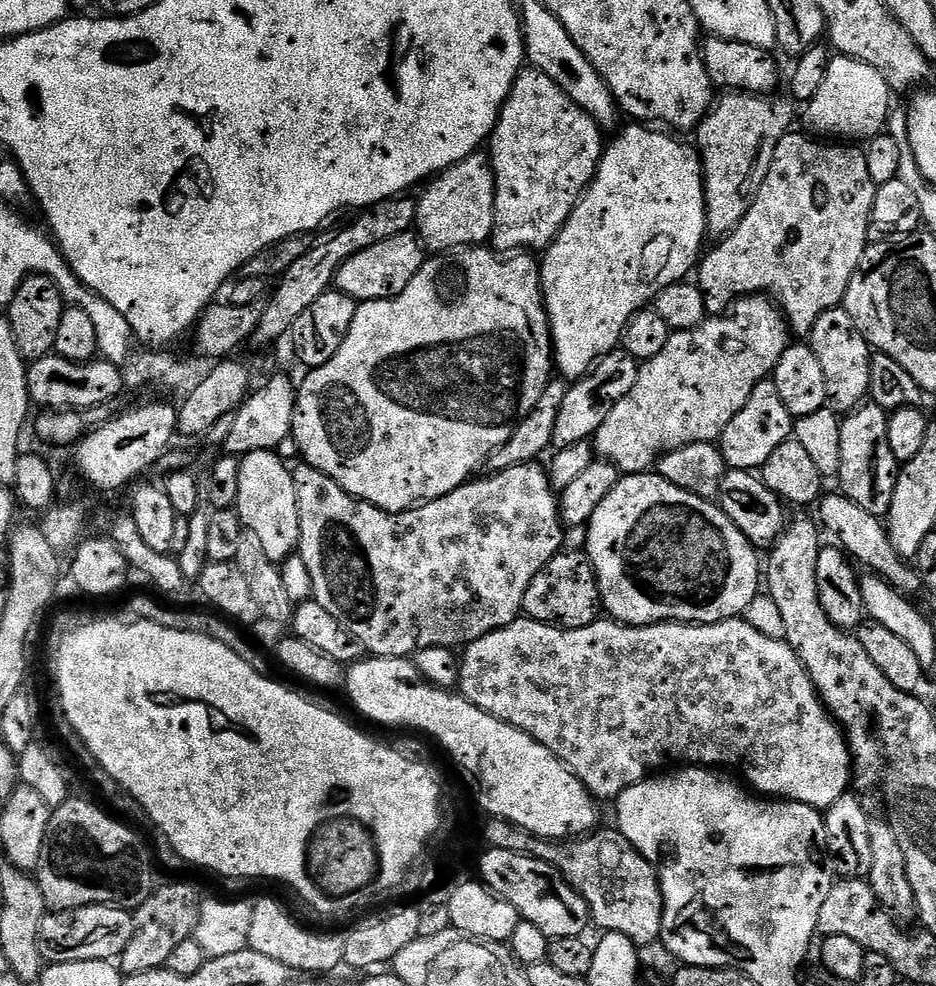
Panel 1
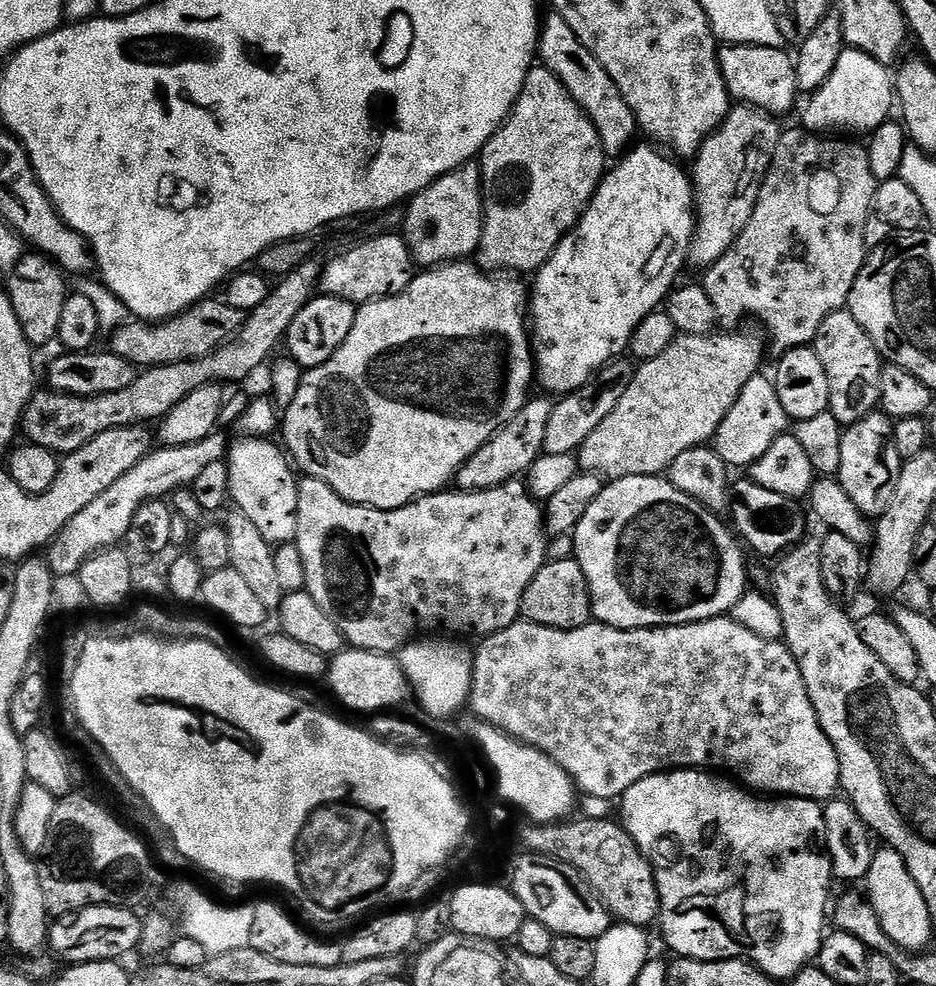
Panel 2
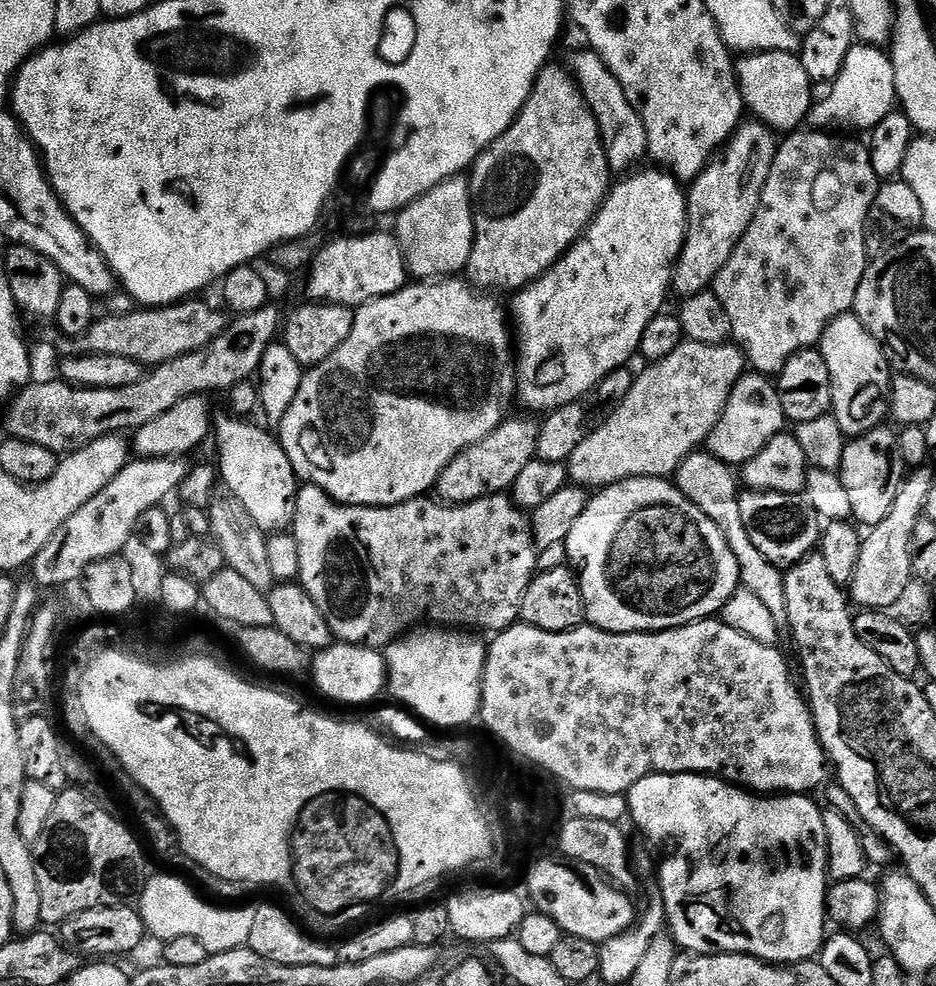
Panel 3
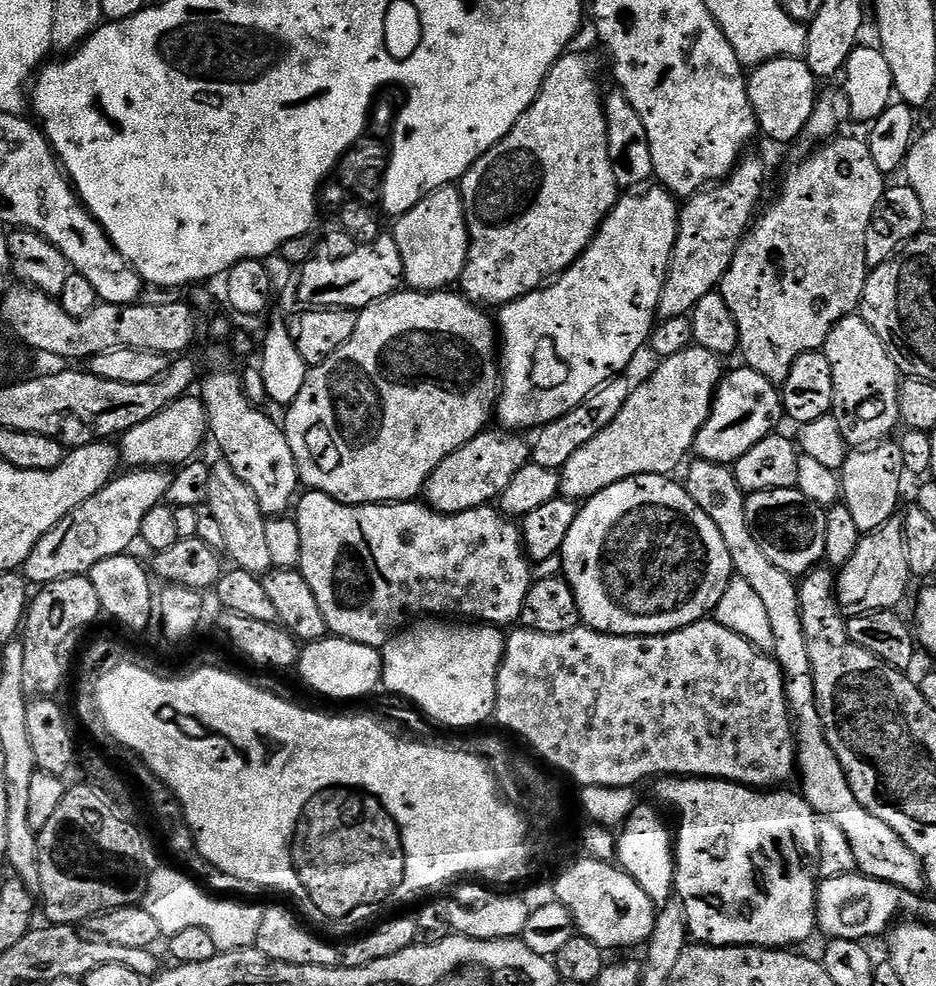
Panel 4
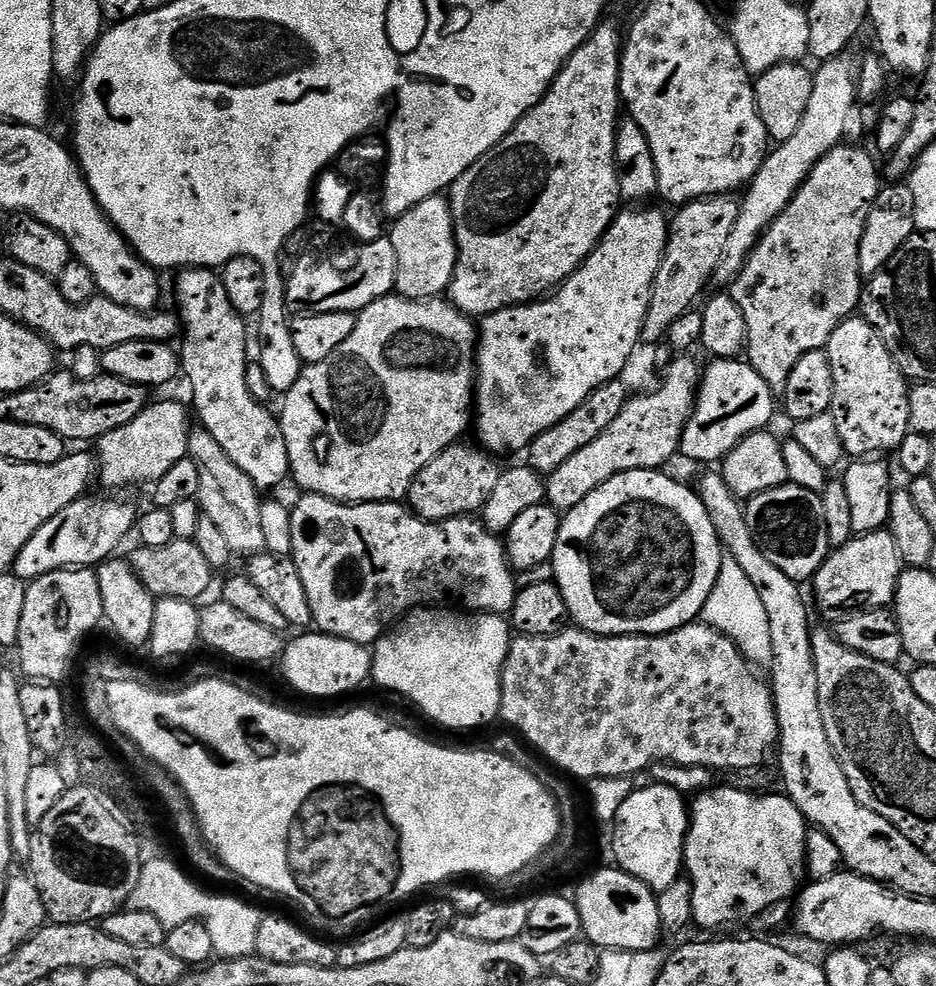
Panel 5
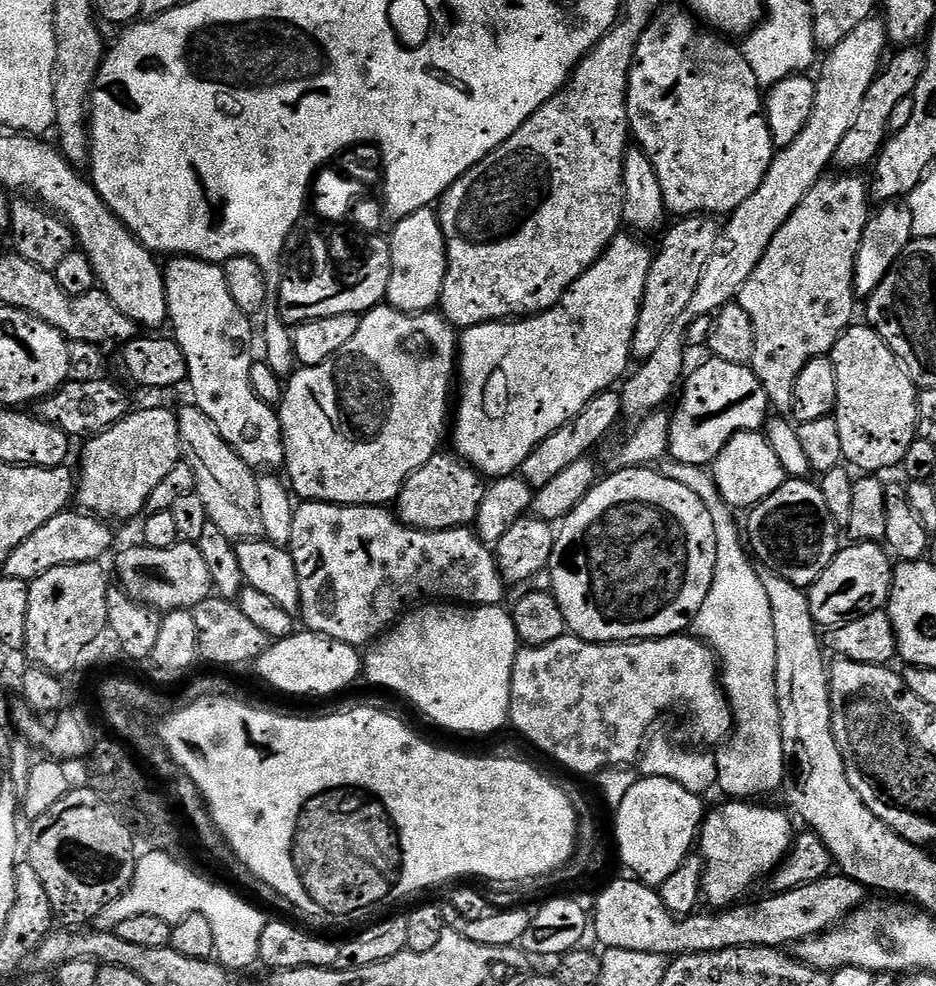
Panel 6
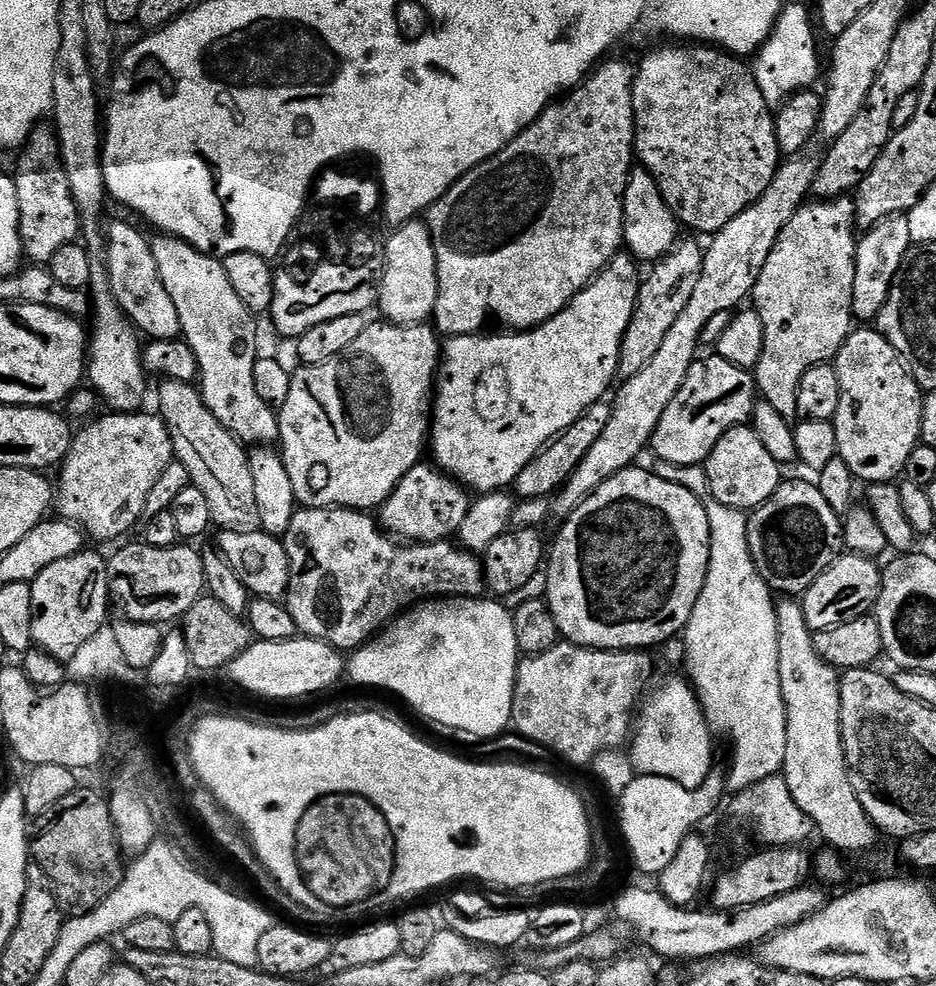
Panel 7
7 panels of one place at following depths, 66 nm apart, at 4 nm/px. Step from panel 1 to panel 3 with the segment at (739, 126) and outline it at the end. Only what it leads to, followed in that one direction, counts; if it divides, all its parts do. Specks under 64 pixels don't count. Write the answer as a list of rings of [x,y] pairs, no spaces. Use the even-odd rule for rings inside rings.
[[[741,123],[736,133],[728,139],[727,144],[717,151],[702,170],[702,174],[698,174],[698,178],[691,181],[687,189],[688,233],[680,257],[676,260],[676,268],[672,271],[671,291],[675,295],[677,292],[677,297],[693,296],[711,289],[718,270],[722,270],[722,266],[730,262],[730,254],[734,254],[734,246],[738,246],[742,234],[746,234],[750,222],[754,222],[754,214],[758,214],[762,190],[766,186],[766,178],[770,178],[770,166],[774,162],[774,154],[778,147],[778,136],[765,124],[751,123]]]

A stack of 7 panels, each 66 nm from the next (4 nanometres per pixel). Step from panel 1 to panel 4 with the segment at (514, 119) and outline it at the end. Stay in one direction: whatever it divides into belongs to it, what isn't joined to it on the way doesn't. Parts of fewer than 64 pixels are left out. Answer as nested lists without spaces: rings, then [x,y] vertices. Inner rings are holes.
[[[575,50],[565,52],[558,58],[558,62],[554,62],[550,74],[546,74],[544,86],[538,98],[530,106],[530,110],[526,110],[526,114],[522,114],[522,118],[518,118],[518,122],[510,130],[510,134],[506,134],[506,138],[502,138],[502,142],[495,144],[489,152],[482,154],[482,158],[478,158],[478,162],[474,162],[474,166],[465,174],[464,179],[459,181],[458,187],[464,203],[464,217],[468,227],[468,261],[458,281],[458,288],[473,304],[496,310],[526,294],[535,292],[545,282],[551,281],[561,272],[566,271],[588,249],[590,242],[600,231],[600,223],[608,217],[610,210],[614,210],[616,201],[622,195],[622,189],[616,185],[614,170],[610,166],[608,123],[604,117],[604,100],[602,92],[600,96],[599,80],[600,64],[590,53],[575,52]]]

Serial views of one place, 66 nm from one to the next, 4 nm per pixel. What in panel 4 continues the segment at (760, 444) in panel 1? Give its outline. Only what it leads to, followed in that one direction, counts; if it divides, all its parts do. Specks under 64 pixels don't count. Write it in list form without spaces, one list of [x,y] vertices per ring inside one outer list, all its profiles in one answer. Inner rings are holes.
[[[739,367],[733,372],[731,369],[716,388],[716,397],[712,400],[710,414],[706,418],[702,430],[698,430],[694,452],[699,459],[709,460],[715,464],[735,465],[736,460],[742,458],[742,454],[746,454],[746,450],[750,450],[750,446],[758,446],[758,442],[762,442],[762,438],[773,435],[777,431],[776,423],[782,420],[780,388],[771,384],[766,378],[762,378],[762,374],[758,374],[753,368]]]

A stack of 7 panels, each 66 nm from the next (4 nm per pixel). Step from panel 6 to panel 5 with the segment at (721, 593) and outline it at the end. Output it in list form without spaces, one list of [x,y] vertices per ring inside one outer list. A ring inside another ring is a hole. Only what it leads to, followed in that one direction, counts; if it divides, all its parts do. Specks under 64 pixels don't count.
[[[725,555],[718,582],[702,613],[703,623],[718,630],[726,638],[736,643],[736,649],[753,665],[767,665],[772,658],[772,643],[770,642],[770,618],[766,614],[766,606],[762,606],[762,598],[758,598],[758,590],[754,590],[754,582],[746,578],[742,566],[732,556]]]

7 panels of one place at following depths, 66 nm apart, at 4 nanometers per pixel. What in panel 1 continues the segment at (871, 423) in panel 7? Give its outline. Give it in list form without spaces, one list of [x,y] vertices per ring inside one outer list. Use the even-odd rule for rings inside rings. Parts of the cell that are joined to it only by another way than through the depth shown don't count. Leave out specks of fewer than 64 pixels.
[[[844,307],[831,308],[814,322],[810,337],[814,354],[818,354],[818,363],[822,365],[822,374],[826,374],[827,407],[837,414],[855,412],[869,399],[870,362],[874,352],[868,339],[854,326],[854,318]]]

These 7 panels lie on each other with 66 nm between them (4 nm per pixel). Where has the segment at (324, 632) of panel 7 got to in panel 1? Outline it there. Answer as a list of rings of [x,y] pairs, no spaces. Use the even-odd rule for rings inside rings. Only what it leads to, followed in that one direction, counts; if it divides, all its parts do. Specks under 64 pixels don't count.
[[[536,462],[519,464],[501,472],[492,472],[489,480],[473,479],[450,494],[439,496],[436,500],[427,501],[406,512],[384,512],[373,504],[367,504],[365,500],[357,500],[346,490],[342,490],[342,486],[338,486],[338,482],[334,482],[326,474],[314,470],[309,464],[301,463],[300,469],[297,467],[292,473],[298,494],[298,518],[300,519],[298,554],[302,562],[306,562],[306,570],[309,571],[312,599],[318,602],[318,606],[323,606],[333,618],[338,618],[340,625],[350,630],[350,634],[360,643],[361,649],[373,656],[412,658],[417,652],[427,648],[460,650],[494,630],[510,626],[521,615],[524,595],[530,582],[534,582],[536,575],[556,557],[564,543],[564,528],[560,522],[558,496],[552,491],[547,471],[543,467],[540,469],[540,466]]]

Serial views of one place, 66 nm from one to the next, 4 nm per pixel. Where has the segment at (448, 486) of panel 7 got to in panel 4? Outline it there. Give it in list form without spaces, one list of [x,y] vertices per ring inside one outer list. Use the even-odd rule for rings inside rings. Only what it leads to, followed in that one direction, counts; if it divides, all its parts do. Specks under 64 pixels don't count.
[[[508,430],[492,431],[479,432],[473,440],[466,442],[466,446],[454,450],[454,454],[450,454],[450,458],[442,458],[442,462],[434,470],[434,474],[430,474],[430,478],[424,483],[423,503],[427,504],[433,511],[441,512],[443,516],[453,516],[454,514],[462,514],[466,510],[483,508],[499,501],[506,490],[506,486],[510,486],[510,482],[514,482],[514,474],[518,474],[518,470],[522,470],[522,466],[529,464],[532,445],[527,439],[524,441],[520,437],[523,435],[513,434]]]

